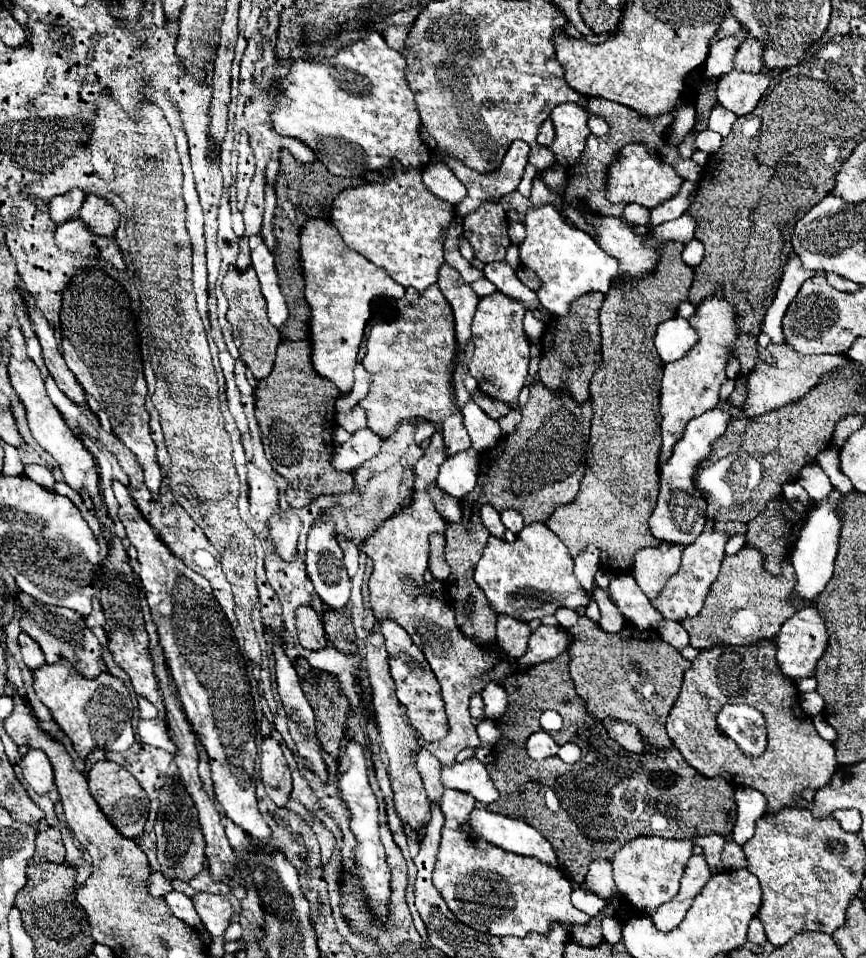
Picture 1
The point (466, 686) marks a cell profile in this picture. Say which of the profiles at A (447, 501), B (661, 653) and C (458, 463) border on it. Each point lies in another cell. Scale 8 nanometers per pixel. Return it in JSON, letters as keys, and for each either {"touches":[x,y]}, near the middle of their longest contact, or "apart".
{"A":{"touches":[433,503]},"B":{"touches":[569,639]},"C":{"touches":[439,468]}}

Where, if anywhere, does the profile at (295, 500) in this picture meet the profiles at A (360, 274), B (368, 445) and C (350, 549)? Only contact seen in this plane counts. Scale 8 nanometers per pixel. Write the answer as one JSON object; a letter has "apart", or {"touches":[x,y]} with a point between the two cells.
{"A":{"touches":[318,372]},"B":{"touches":[333,466]},"C":"apart"}

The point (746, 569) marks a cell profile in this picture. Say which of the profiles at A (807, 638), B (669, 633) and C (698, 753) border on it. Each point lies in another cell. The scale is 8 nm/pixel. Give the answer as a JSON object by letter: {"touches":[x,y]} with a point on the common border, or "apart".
{"A":{"touches":[787,619]},"B":{"touches":[686,631]},"C":{"touches":[736,645]}}

